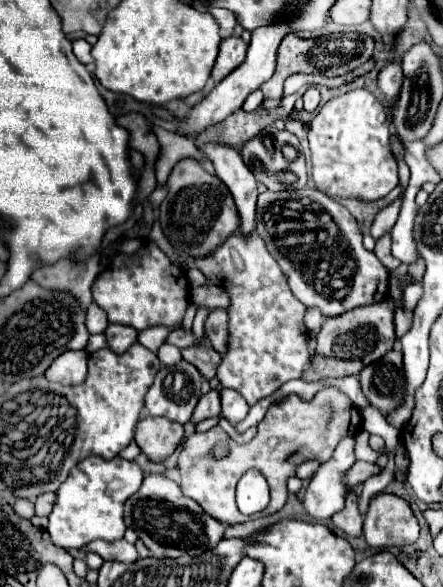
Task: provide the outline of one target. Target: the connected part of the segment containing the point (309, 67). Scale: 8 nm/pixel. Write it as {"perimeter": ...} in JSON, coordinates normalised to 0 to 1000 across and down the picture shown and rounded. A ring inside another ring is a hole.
{"perimeter":[[[767,55],[767,58],[736,58],[722,65],[673,65],[664,58],[650,58],[632,82],[628,82],[628,109],[623,109],[623,123],[619,129],[591,143],[591,157],[596,167],[637,167],[637,147],[641,136],[659,126],[727,126],[736,133],[754,133],[754,129],[777,129],[804,116],[813,116],[822,106],[831,106],[840,99],[844,89],[844,65],[826,61],[826,58],[808,58],[808,55]]]}

